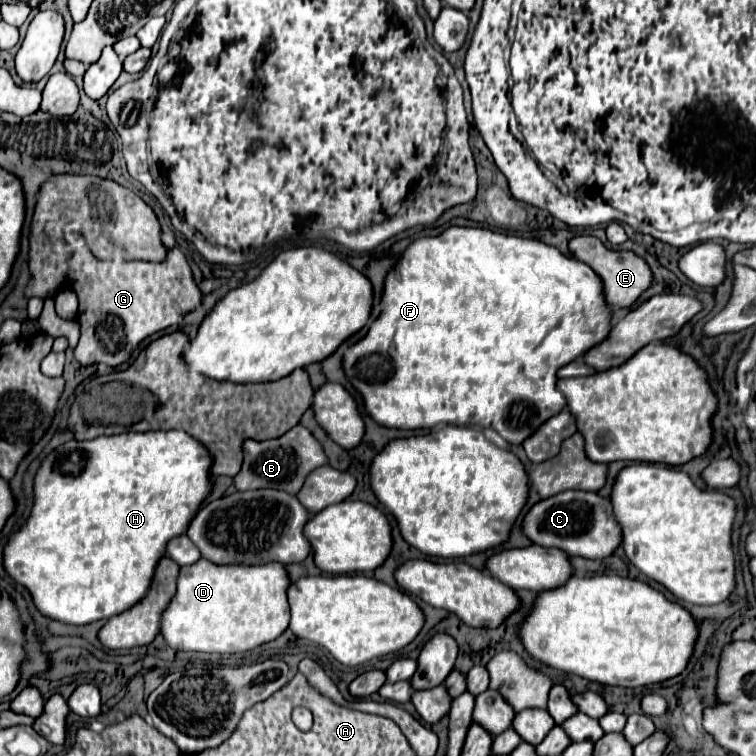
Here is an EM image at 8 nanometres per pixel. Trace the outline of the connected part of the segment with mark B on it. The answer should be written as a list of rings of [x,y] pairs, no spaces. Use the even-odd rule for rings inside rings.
[[[303,425],[293,427],[283,437],[269,441],[245,441],[245,461],[241,471],[235,477],[235,485],[239,491],[255,491],[255,489],[279,489],[297,495],[315,467],[327,465],[327,455],[311,435],[311,431]]]

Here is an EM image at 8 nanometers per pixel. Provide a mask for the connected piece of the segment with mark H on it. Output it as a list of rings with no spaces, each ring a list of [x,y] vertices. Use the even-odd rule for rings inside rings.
[[[185,431],[121,433],[121,435],[111,435],[111,437],[97,437],[91,441],[69,441],[61,445],[59,451],[51,453],[43,461],[35,477],[35,505],[33,505],[33,511],[27,523],[21,527],[19,533],[11,537],[11,541],[5,547],[5,569],[15,581],[23,583],[31,591],[37,609],[55,621],[71,623],[71,625],[85,625],[85,623],[93,623],[97,619],[109,619],[113,615],[127,611],[129,607],[137,605],[149,593],[149,587],[155,575],[155,567],[159,559],[165,557],[167,553],[167,543],[173,537],[187,533],[191,521],[199,513],[201,503],[211,495],[213,491],[211,471],[209,471],[211,465],[213,465],[213,455],[209,453],[209,449],[201,441],[197,443],[197,439]]]

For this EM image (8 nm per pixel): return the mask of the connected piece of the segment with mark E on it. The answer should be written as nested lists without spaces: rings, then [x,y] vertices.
[[[591,235],[575,237],[575,239],[569,241],[569,249],[579,261],[597,269],[597,275],[605,283],[605,295],[607,295],[609,307],[631,307],[653,281],[653,273],[651,273],[647,261],[643,257],[639,257],[633,251],[607,249],[597,237],[591,237]]]

